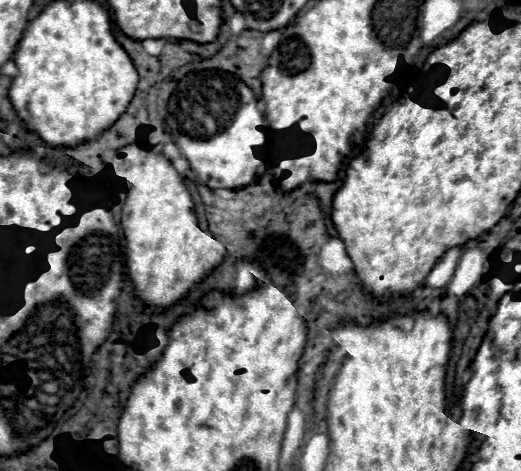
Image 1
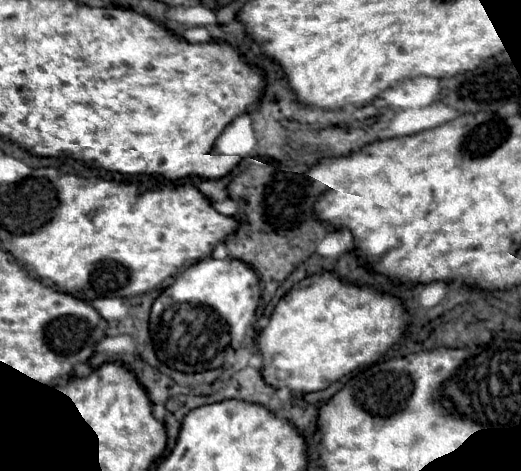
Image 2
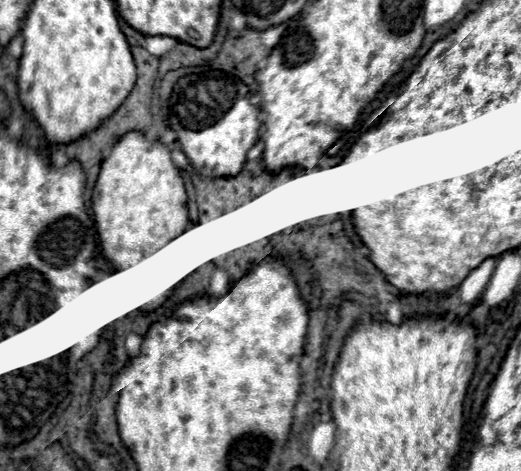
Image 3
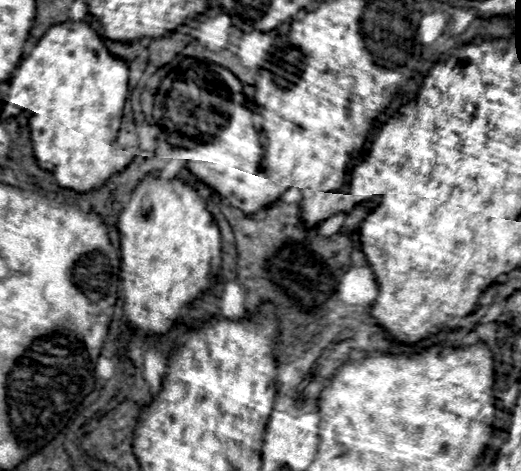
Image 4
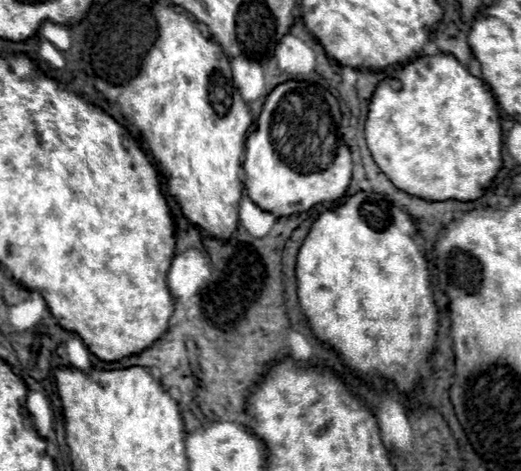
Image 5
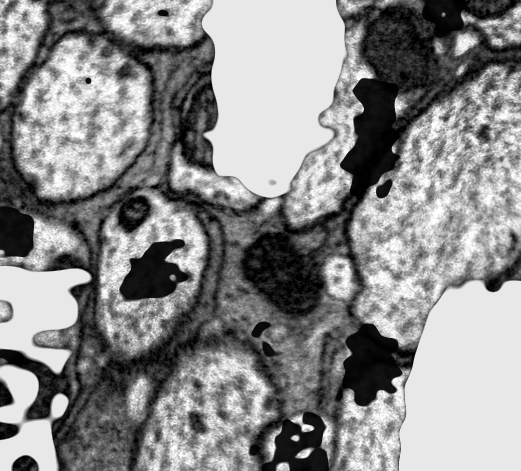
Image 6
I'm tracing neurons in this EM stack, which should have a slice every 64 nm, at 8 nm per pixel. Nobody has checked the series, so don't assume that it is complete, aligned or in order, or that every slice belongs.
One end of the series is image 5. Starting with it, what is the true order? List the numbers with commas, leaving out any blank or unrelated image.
5, 6, 4, 2, 1, 3

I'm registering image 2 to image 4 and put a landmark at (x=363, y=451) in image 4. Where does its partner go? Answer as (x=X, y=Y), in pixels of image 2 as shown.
(x=395, y=40)

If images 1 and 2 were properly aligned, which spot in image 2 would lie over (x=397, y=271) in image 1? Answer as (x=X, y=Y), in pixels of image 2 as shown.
(x=213, y=77)

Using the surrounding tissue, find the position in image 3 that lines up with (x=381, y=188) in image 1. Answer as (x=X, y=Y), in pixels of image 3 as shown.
(x=410, y=207)

